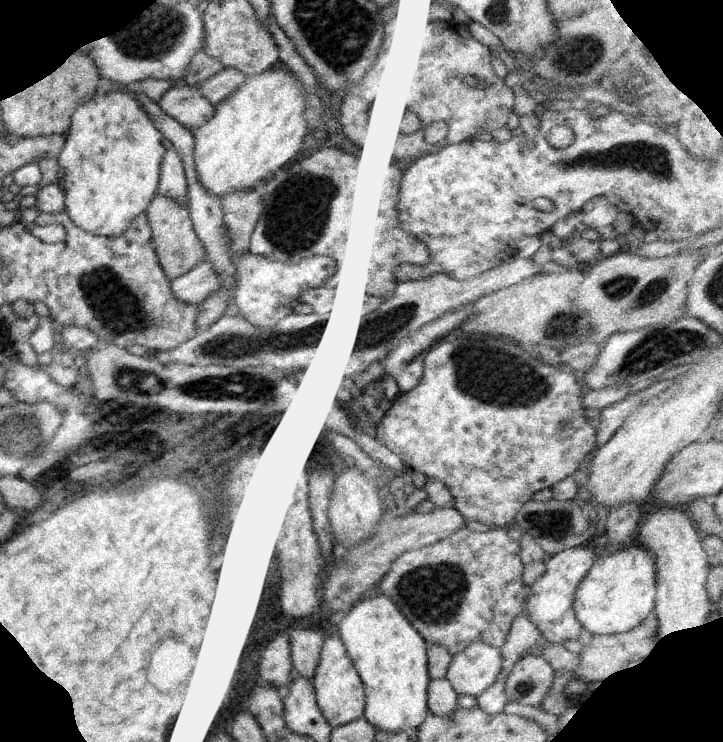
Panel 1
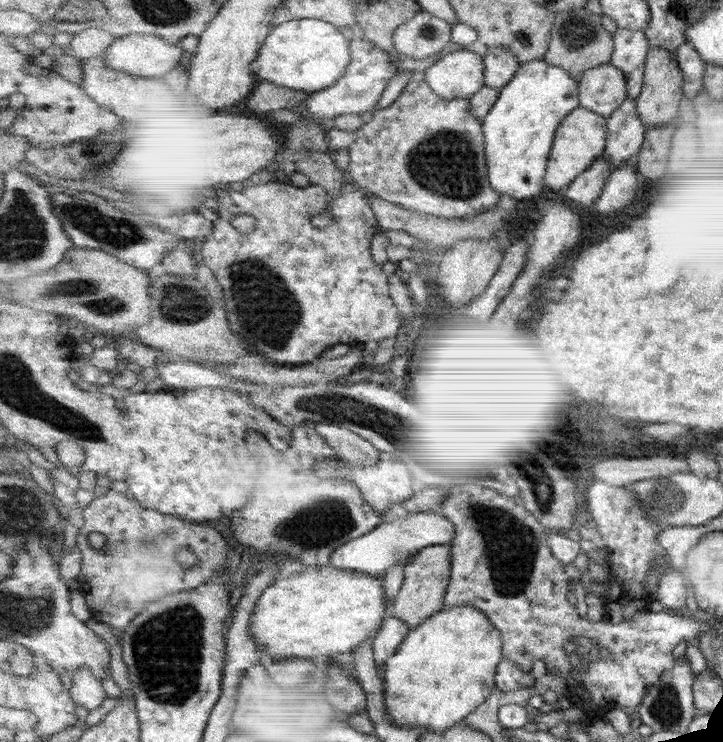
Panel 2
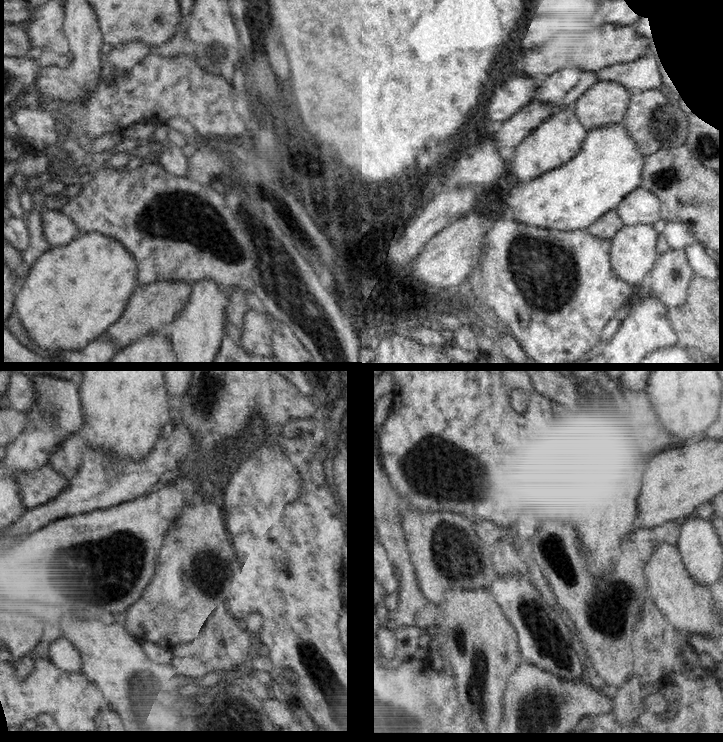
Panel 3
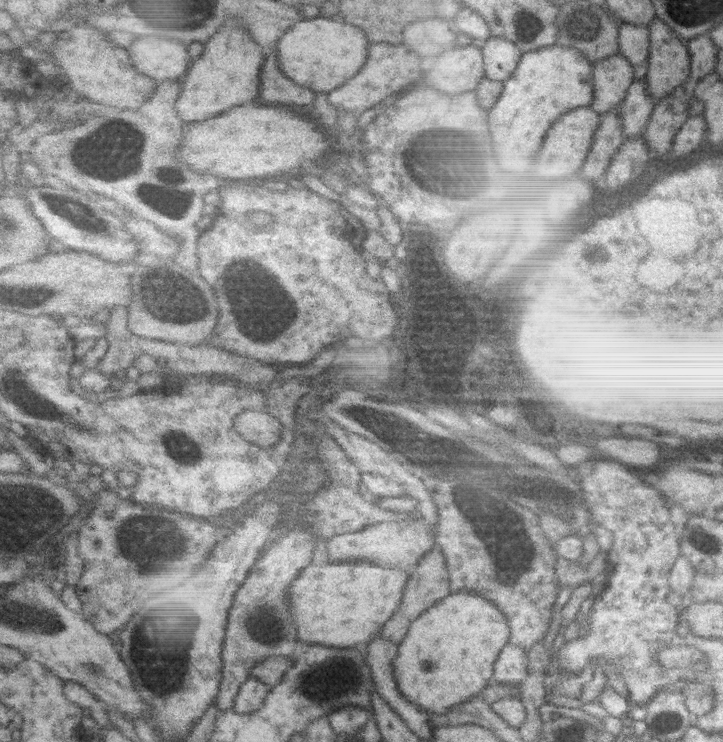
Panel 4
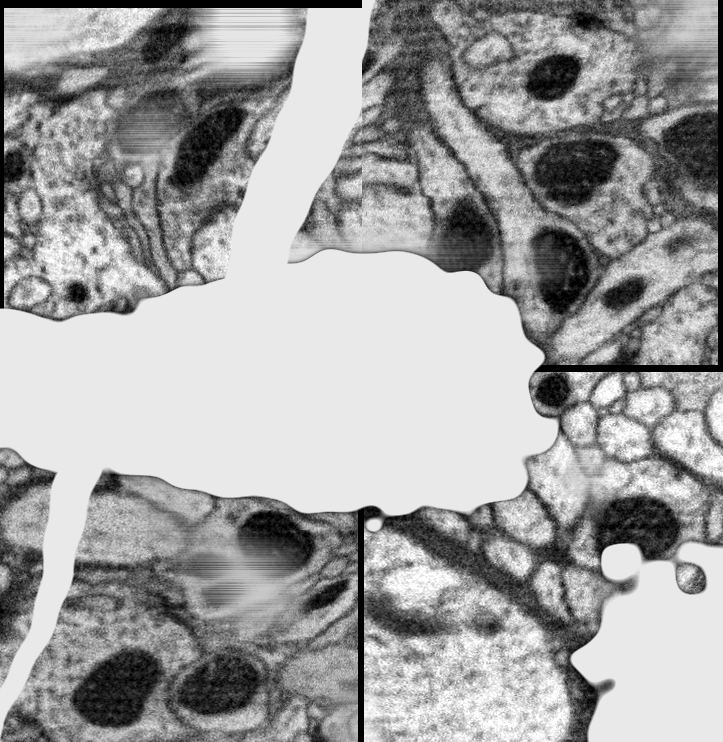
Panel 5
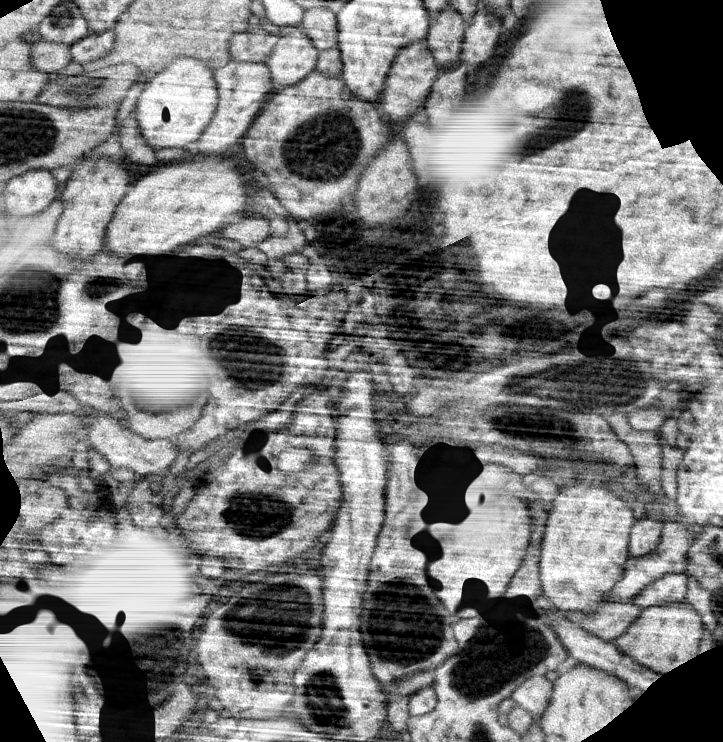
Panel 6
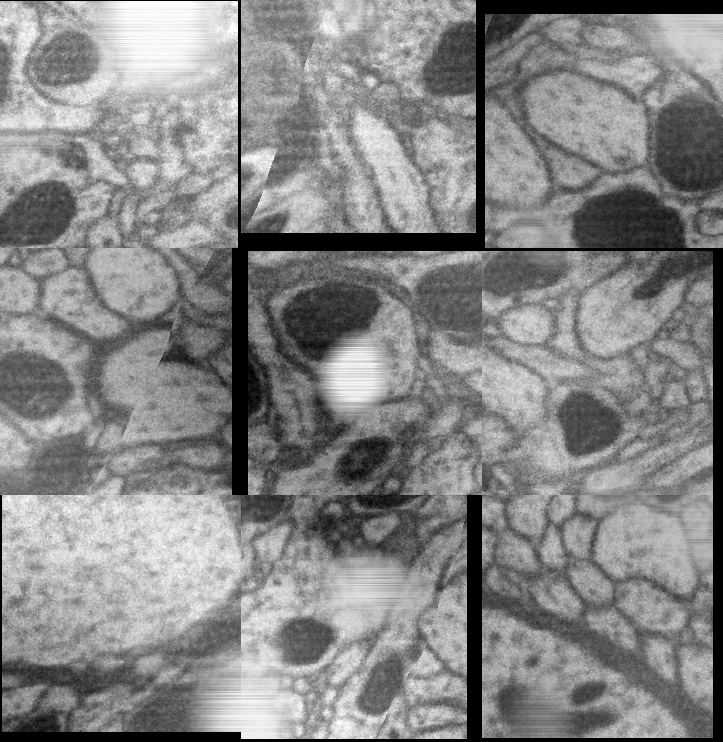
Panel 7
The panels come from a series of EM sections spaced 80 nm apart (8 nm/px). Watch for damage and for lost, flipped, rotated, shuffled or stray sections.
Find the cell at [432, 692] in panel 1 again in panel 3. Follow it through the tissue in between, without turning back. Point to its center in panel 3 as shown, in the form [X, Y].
[642, 204]

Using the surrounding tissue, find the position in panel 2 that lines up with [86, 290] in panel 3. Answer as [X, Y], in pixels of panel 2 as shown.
[448, 650]

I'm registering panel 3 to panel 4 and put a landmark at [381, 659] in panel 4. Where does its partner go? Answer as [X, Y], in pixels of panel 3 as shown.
[85, 357]

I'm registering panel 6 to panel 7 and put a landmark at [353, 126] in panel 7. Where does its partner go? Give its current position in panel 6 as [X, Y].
[369, 369]

